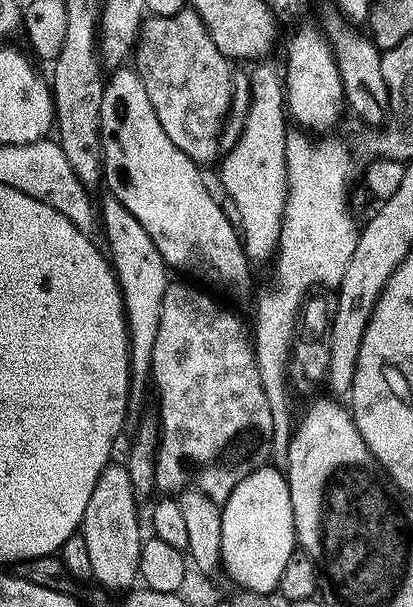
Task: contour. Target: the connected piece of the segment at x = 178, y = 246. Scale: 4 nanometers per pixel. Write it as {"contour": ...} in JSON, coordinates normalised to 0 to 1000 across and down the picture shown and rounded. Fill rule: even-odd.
{"contour":[[[288,112],[271,122],[278,124],[257,130],[249,145],[240,199],[240,227],[249,232],[245,293],[259,298],[257,311],[351,376],[407,440],[426,438],[465,451],[453,453],[465,460],[484,458],[472,460],[484,466],[513,465],[521,471],[552,471],[579,491],[593,489],[598,483],[605,486],[610,433],[598,423],[598,414],[588,410],[588,394],[571,367],[550,361],[528,329],[501,315],[482,288],[484,275],[465,260],[448,257],[448,250],[438,250],[436,241],[419,237],[409,224],[400,224],[400,211],[390,211],[390,198],[380,198],[375,173],[361,165],[361,152],[351,152],[351,138],[334,119],[322,112]]]}

